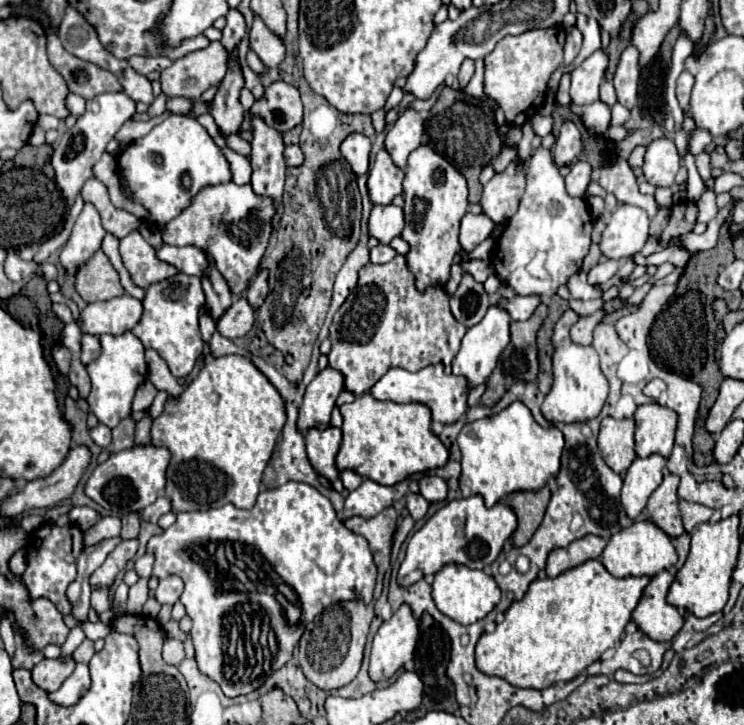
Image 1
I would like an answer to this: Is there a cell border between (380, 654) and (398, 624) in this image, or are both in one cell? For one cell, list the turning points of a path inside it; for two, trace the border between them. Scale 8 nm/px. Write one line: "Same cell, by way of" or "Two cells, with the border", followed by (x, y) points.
Same cell, by way of (394, 641)

